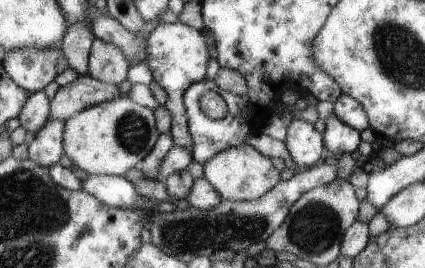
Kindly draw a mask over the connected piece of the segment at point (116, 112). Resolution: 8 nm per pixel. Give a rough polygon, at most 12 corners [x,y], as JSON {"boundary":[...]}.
{"boundary":[[126,98],[81,110],[64,152],[87,174],[123,177],[158,139]]}

